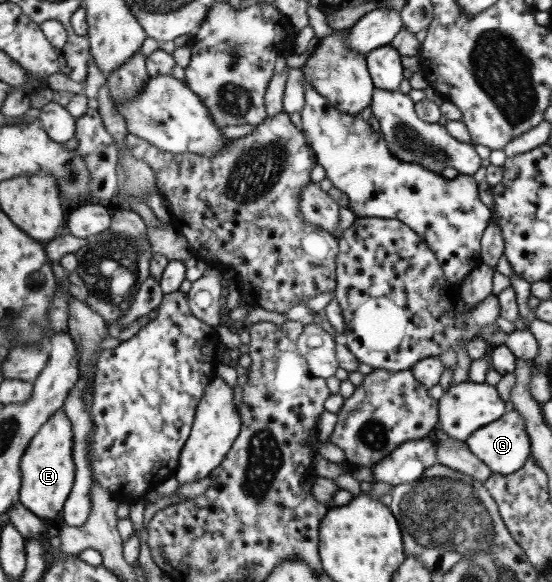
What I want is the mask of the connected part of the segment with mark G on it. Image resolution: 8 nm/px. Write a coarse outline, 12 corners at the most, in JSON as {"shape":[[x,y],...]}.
{"shape":[[515,410],[473,431],[463,443],[493,475],[530,456]]}

